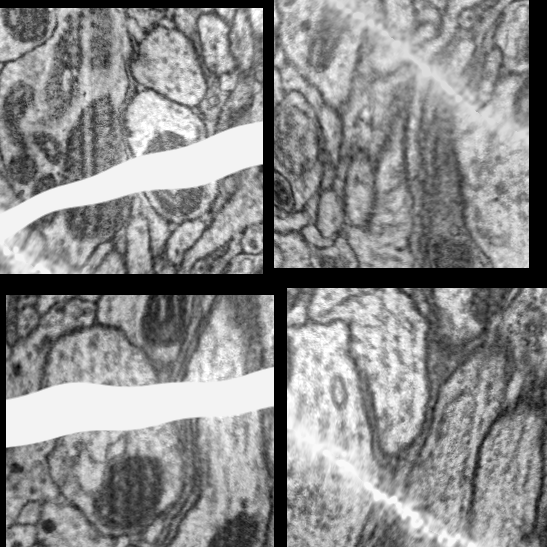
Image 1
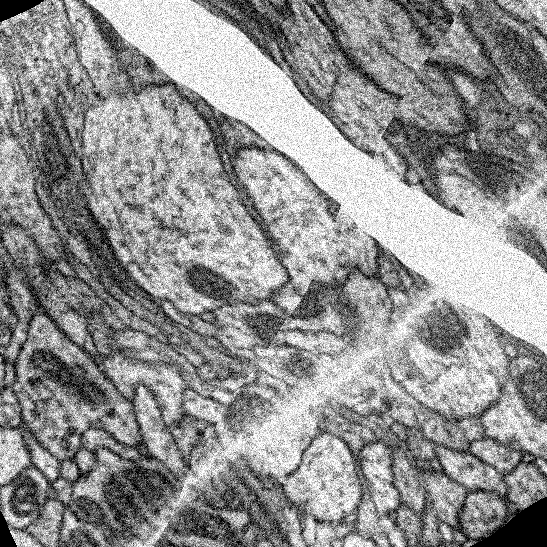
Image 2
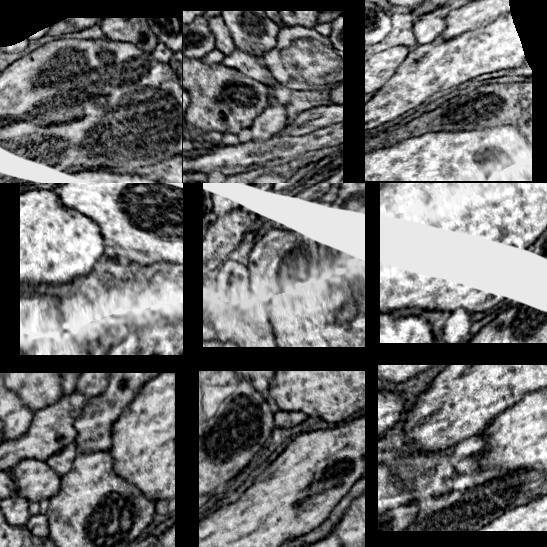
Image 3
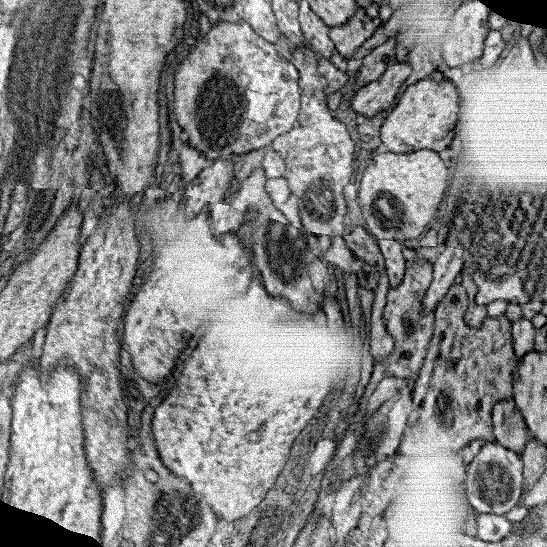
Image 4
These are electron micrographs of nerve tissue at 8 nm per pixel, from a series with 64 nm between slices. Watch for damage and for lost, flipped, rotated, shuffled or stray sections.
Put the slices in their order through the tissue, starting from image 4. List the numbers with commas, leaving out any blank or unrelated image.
4, 2, 1, 3

